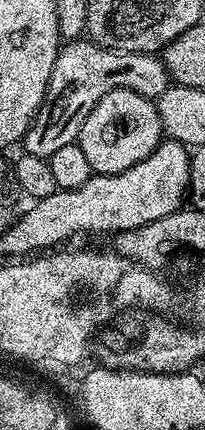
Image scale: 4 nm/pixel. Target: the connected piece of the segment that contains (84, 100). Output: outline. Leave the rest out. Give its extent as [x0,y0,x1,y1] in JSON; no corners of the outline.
[21,37,173,156]

